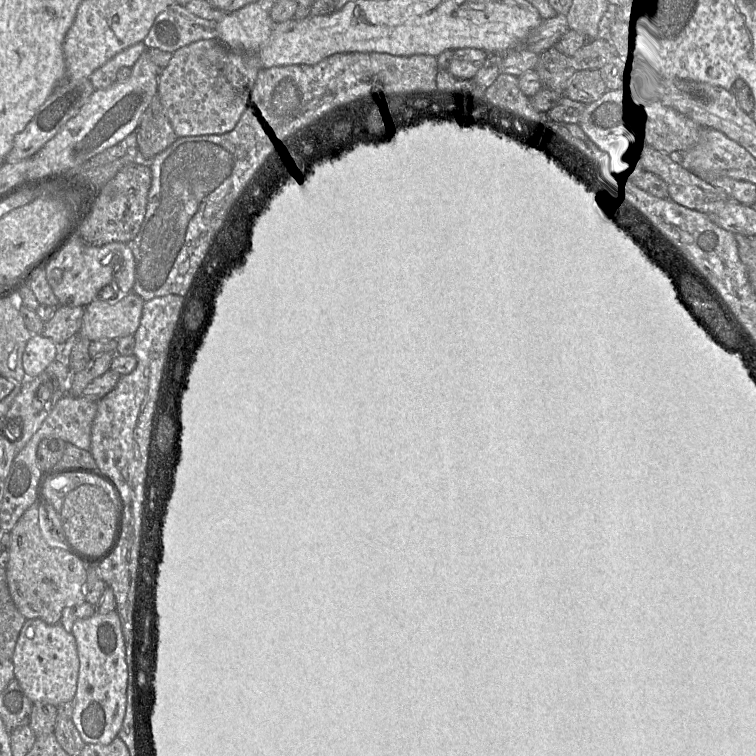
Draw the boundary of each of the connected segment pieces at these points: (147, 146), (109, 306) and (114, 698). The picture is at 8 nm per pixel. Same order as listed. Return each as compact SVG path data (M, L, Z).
M158 94L141 117L136 138L142 161L151 161L178 138Z
M102 288L97 299L85 307L78 335L91 342L100 339L118 340L134 335L140 324L145 301L134 292L121 300L105 297L105 293L109 291Z
M116 611L97 612L85 619L78 619L72 627L79 657L79 675L76 694L72 700L72 722L85 744L110 744L118 736L126 709L127 665L121 623Z

